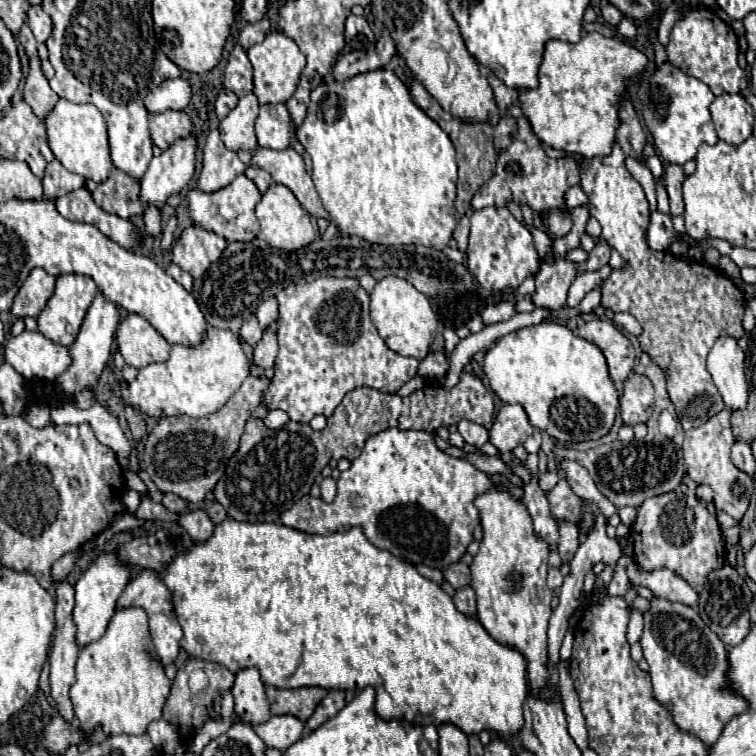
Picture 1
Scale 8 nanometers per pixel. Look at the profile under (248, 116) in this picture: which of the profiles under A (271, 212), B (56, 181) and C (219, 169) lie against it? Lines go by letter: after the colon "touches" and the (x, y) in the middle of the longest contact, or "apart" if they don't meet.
A: apart
B: apart
C: touches (224, 142)

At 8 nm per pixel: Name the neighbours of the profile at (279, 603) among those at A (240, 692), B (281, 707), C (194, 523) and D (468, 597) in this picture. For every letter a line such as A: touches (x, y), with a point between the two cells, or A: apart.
A: touches (256, 669)
B: touches (297, 687)
C: touches (206, 538)
D: touches (461, 612)

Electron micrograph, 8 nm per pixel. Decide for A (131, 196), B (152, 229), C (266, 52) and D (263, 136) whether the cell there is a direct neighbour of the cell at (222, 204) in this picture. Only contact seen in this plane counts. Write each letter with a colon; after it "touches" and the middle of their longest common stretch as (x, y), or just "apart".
A: apart
B: apart
C: apart
D: apart

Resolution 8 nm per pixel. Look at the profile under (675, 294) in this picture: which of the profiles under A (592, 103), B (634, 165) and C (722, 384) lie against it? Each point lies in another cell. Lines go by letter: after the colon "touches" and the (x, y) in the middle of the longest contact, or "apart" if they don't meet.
A: touches (601, 156)
B: touches (639, 184)
C: touches (710, 374)

